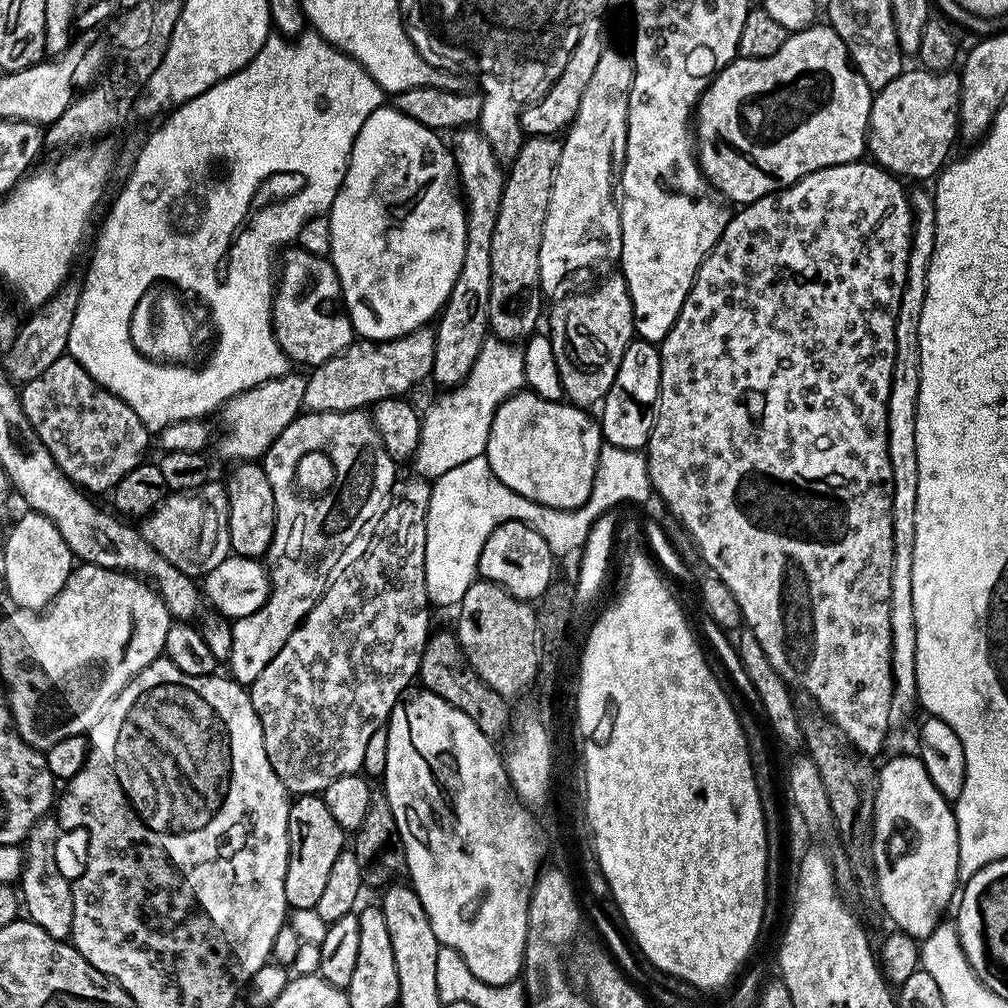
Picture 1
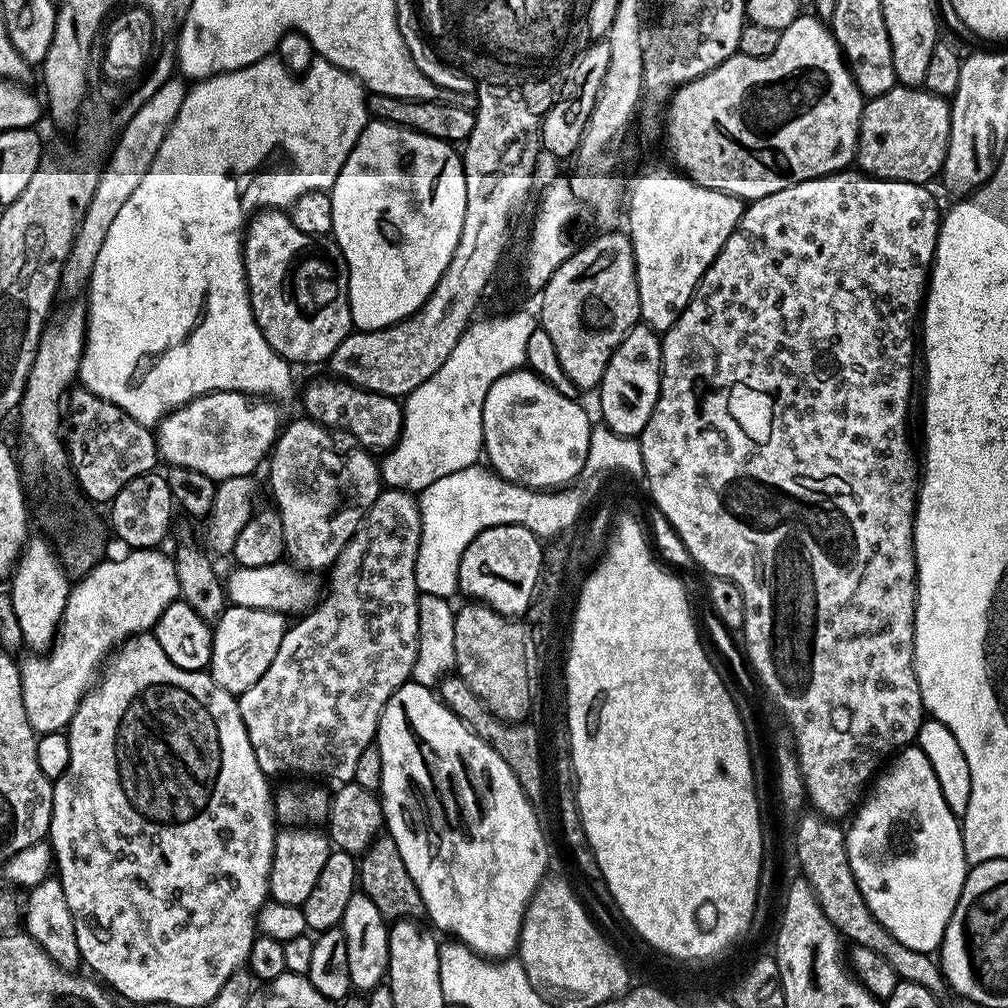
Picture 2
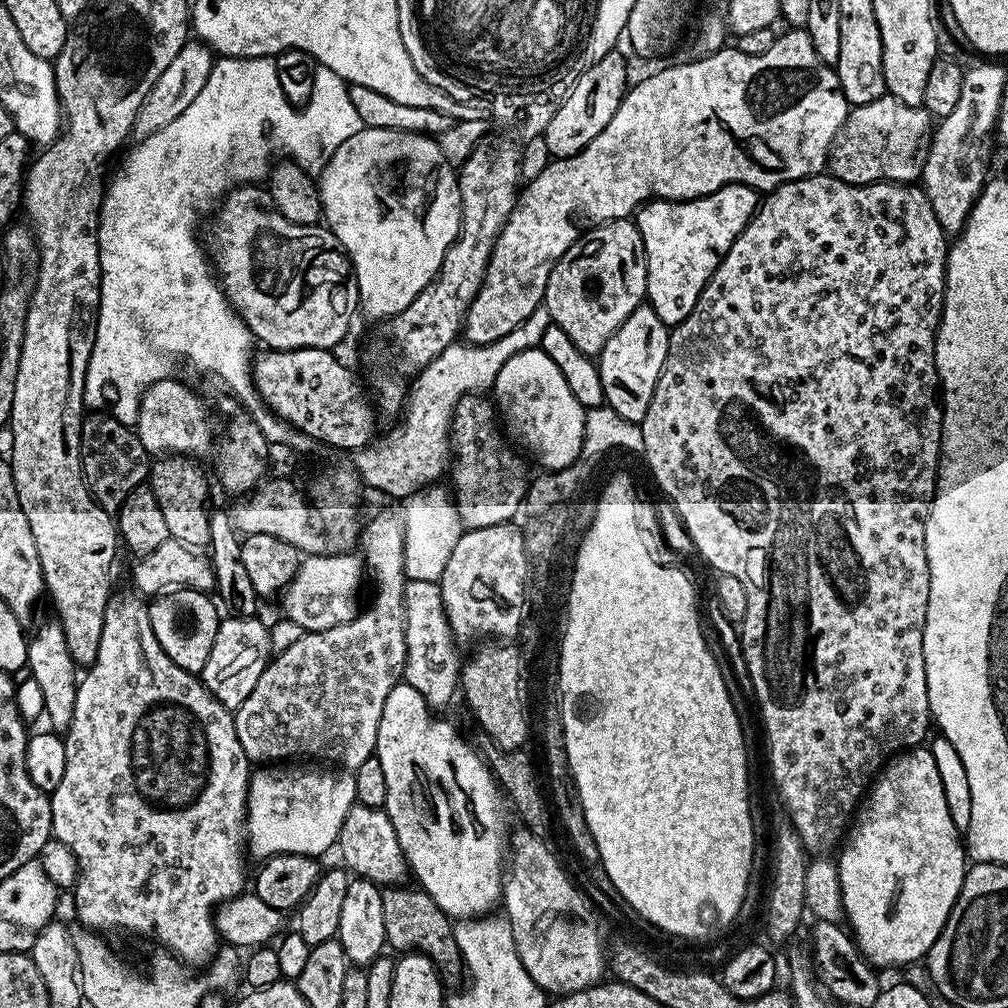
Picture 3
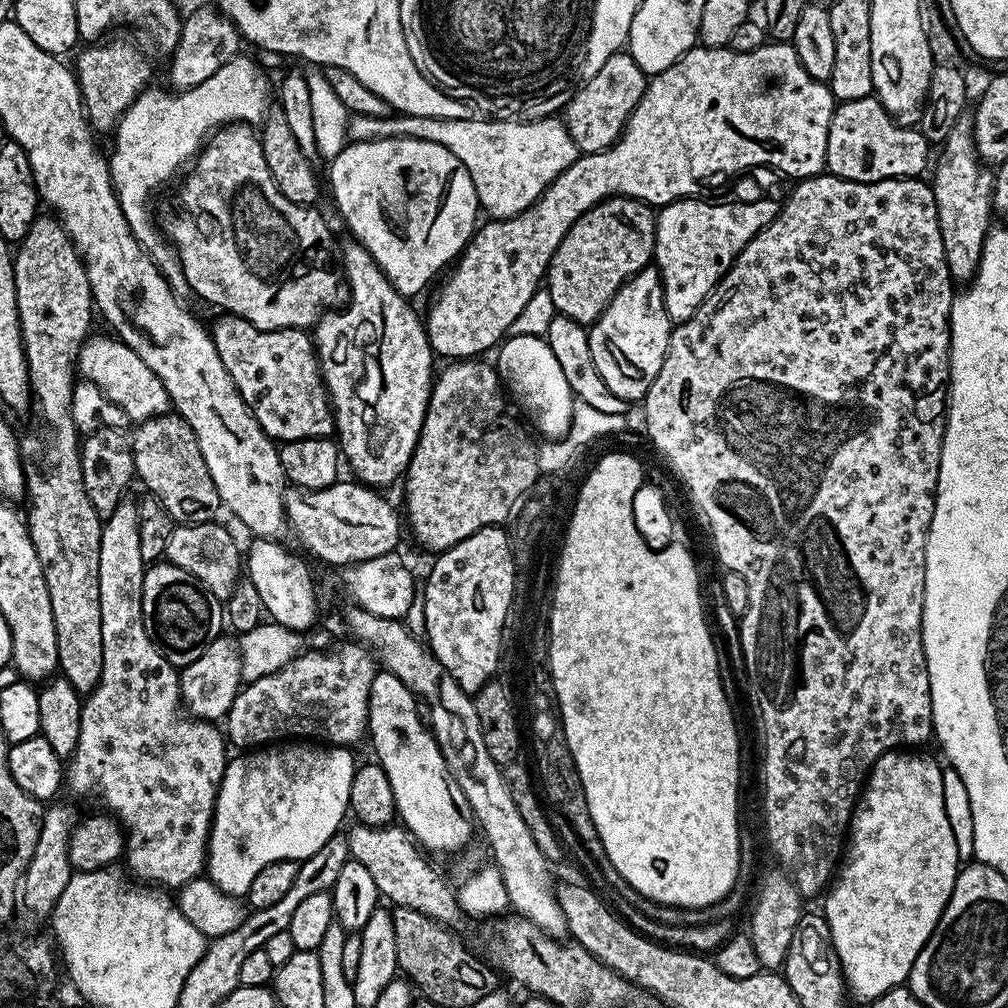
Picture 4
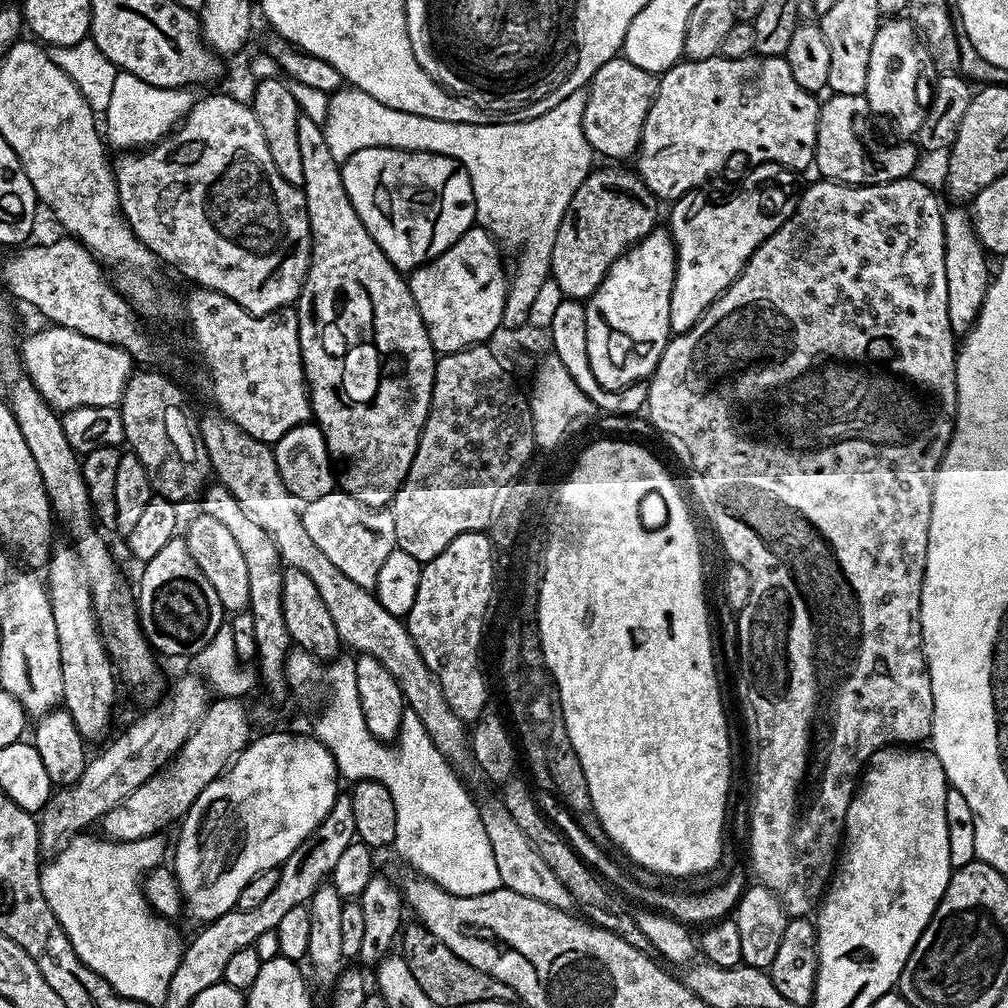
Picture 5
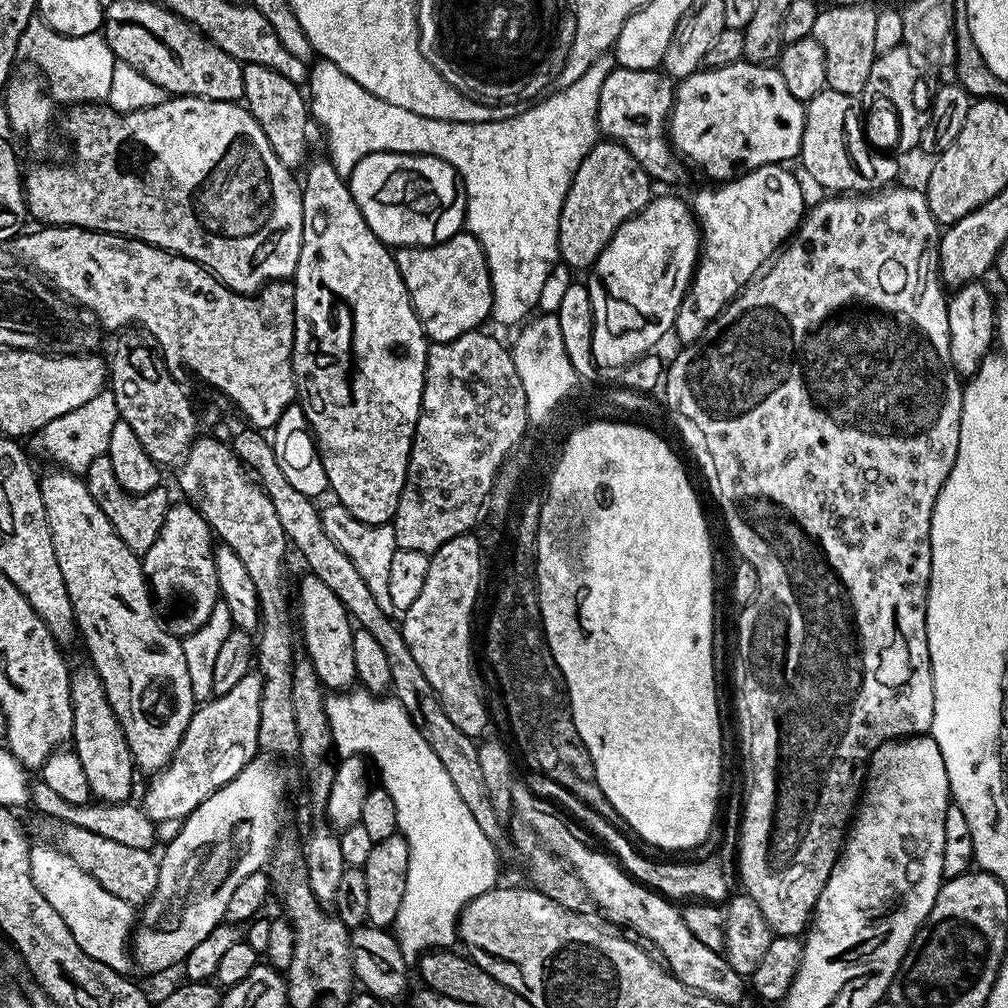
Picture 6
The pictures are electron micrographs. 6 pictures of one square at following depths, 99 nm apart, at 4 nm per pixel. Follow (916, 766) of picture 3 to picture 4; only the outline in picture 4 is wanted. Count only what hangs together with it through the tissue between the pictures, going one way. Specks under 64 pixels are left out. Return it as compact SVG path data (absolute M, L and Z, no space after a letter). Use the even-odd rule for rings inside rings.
M893 750L883 752L876 759L876 765L866 777L866 783L862 788L862 795L857 799L856 807L852 814L850 835L846 840L846 859L839 865L826 895L823 897L824 908L822 915L824 921L830 926L830 938L834 942L834 950L840 959L840 969L844 971L844 979L847 987L856 996L861 996L865 1002L877 1000L883 992L889 992L892 988L903 985L908 979L914 958L922 950L922 946L930 938L950 894L954 890L956 874L962 867L962 861L958 854L958 846L954 842L954 834L950 831L950 822L946 818L946 806L942 806L942 778L944 768L939 759L931 760L928 756L919 756L916 750Z

